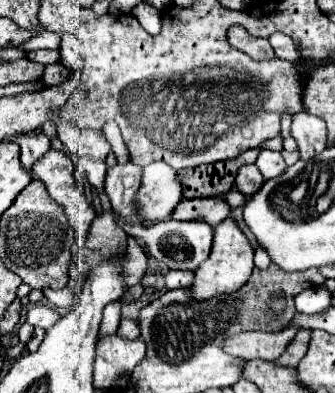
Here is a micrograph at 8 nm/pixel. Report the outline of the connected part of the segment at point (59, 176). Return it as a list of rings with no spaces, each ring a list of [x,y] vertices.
[[[49,150],[33,168],[33,176],[39,178],[49,196],[67,210],[67,216],[79,236],[79,242],[85,242],[87,230],[95,220],[89,202],[79,190],[73,178],[73,162],[65,152]]]

